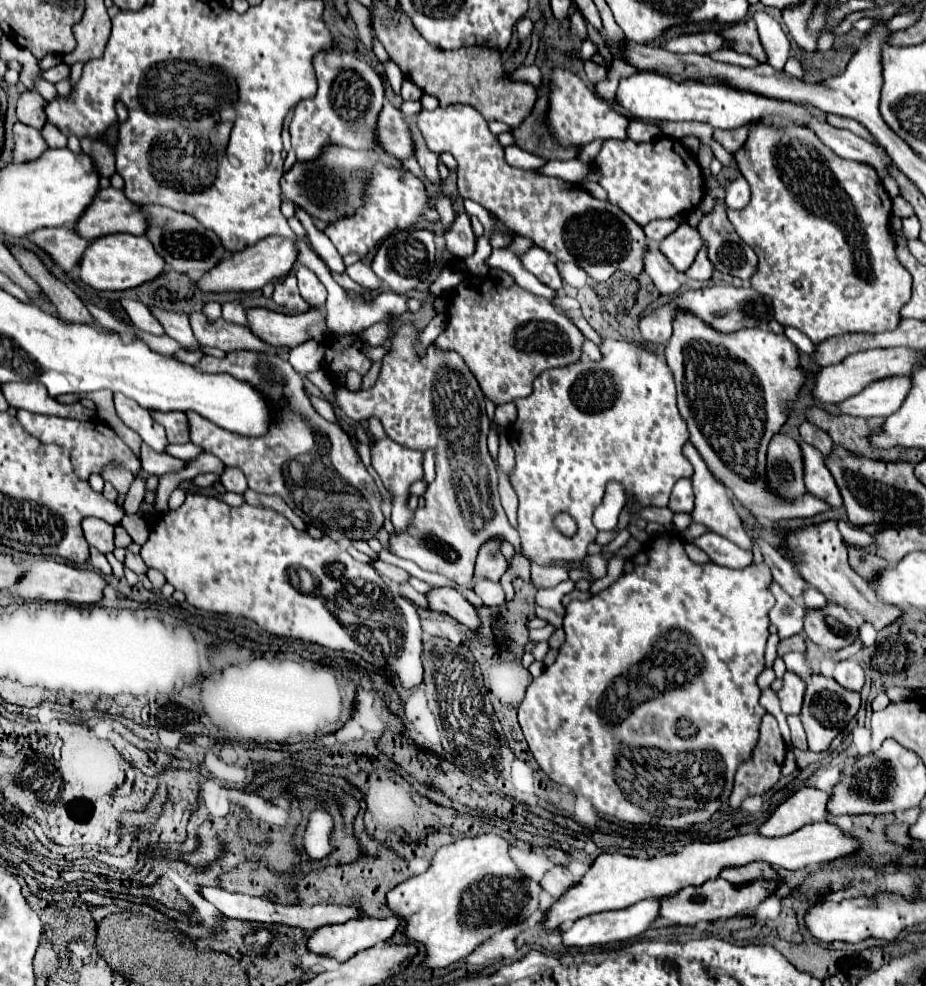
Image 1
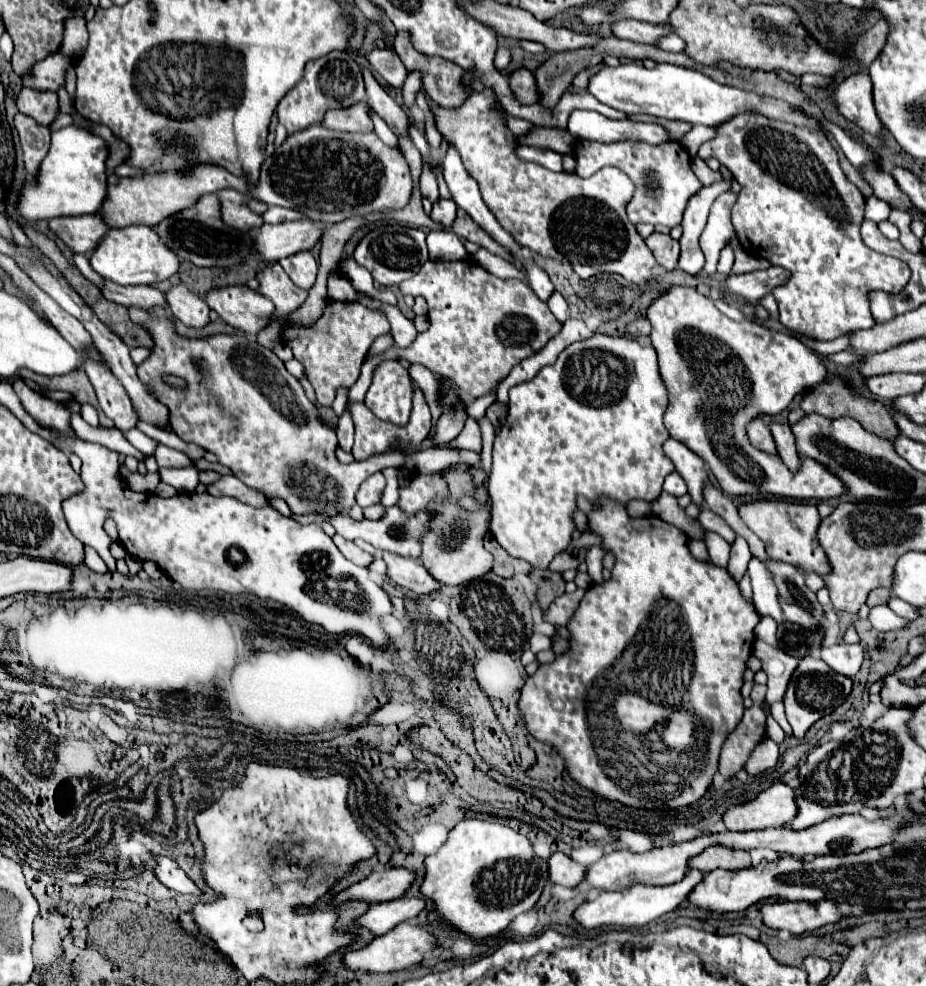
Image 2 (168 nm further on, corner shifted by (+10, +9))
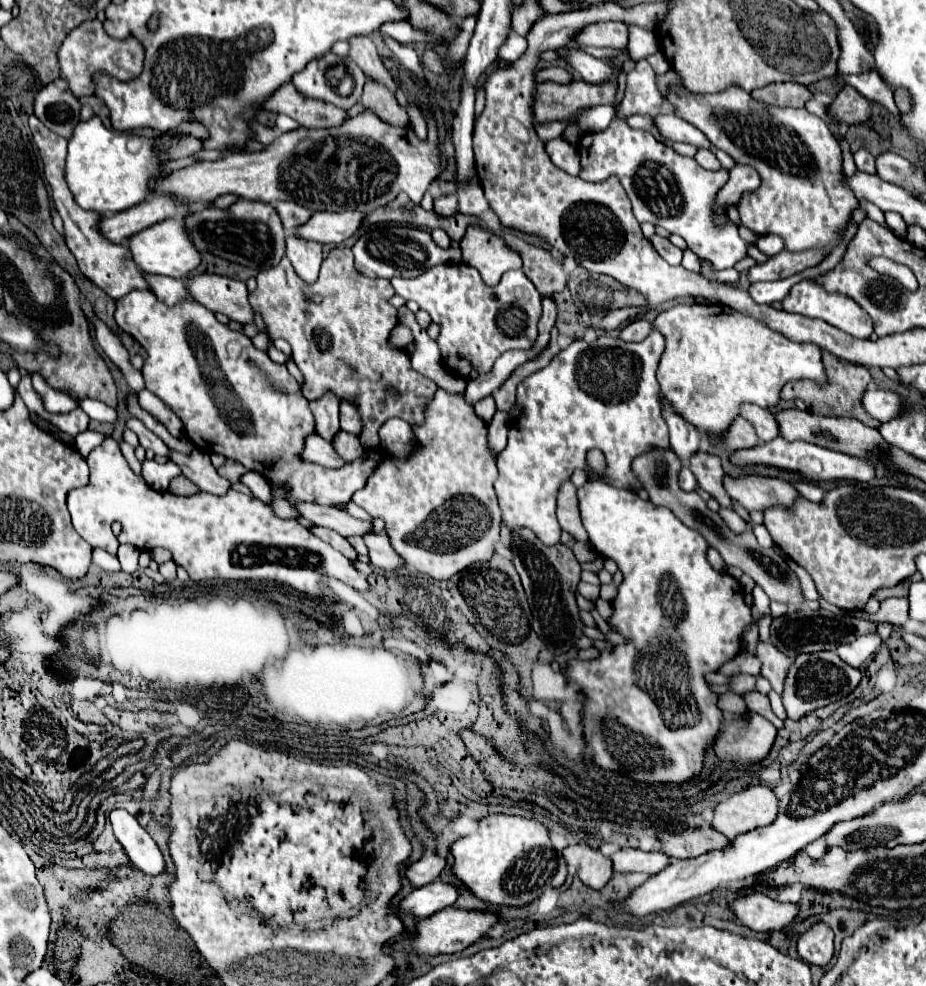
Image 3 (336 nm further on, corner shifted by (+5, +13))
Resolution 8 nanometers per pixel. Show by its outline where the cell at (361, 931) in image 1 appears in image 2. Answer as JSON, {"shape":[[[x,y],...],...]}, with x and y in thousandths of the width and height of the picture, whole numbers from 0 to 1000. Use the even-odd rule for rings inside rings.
{"shape":[[[437,910],[424,912],[416,916],[405,916],[386,936],[398,942],[403,948],[414,948],[429,940],[431,936],[450,930],[459,922],[459,912],[455,910]]]}

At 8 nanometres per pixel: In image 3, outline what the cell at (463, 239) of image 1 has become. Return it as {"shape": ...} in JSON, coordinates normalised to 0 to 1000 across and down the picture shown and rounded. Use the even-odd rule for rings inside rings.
{"shape":[[[492,196],[488,198],[477,198],[473,202],[469,202],[469,214],[477,220],[488,220],[495,214],[495,200]]]}

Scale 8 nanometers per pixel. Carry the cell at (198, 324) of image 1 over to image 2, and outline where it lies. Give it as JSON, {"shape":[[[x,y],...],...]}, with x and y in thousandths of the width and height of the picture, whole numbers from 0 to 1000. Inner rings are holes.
{"shape":[[[189,289],[178,297],[183,315],[202,332],[219,332],[226,328],[226,311],[202,291]]]}

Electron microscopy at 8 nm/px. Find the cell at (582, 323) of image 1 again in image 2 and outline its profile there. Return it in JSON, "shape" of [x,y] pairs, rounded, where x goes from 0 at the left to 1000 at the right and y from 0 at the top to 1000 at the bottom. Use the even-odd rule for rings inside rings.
{"shape":[[[517,253],[513,259],[509,259],[509,265],[519,269],[524,275],[532,277],[539,283],[565,283],[565,277],[558,275],[554,269],[545,267],[545,263],[528,257],[526,253]]]}

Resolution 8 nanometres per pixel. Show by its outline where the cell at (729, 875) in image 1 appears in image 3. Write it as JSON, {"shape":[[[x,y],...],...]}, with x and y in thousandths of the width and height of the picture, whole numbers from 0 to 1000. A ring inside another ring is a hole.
{"shape":[[[741,841],[739,845],[732,847],[713,845],[713,851],[715,851],[713,863],[730,871],[745,871],[745,869],[749,871],[756,869],[758,865],[788,857],[788,851],[780,849],[780,845],[771,841]]]}

